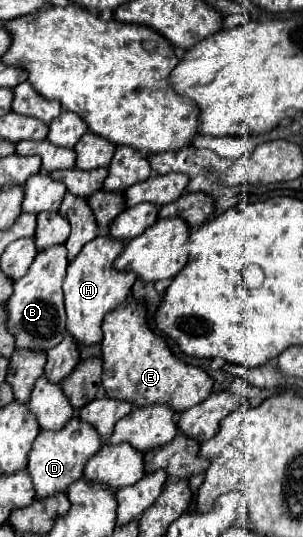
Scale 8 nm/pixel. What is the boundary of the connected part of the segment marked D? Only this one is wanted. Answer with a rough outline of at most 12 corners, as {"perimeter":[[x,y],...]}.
{"perimeter":[[73,417],[41,431],[27,471],[37,499],[67,493],[101,437]]}

